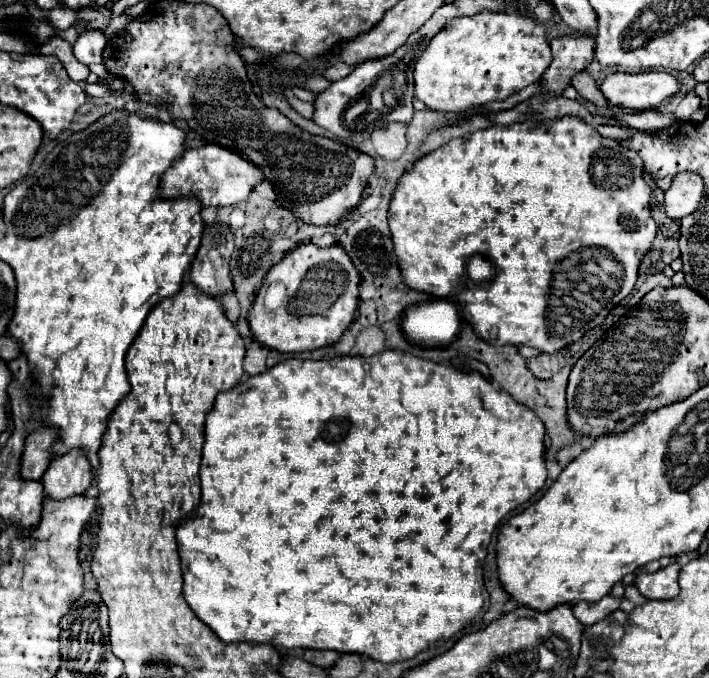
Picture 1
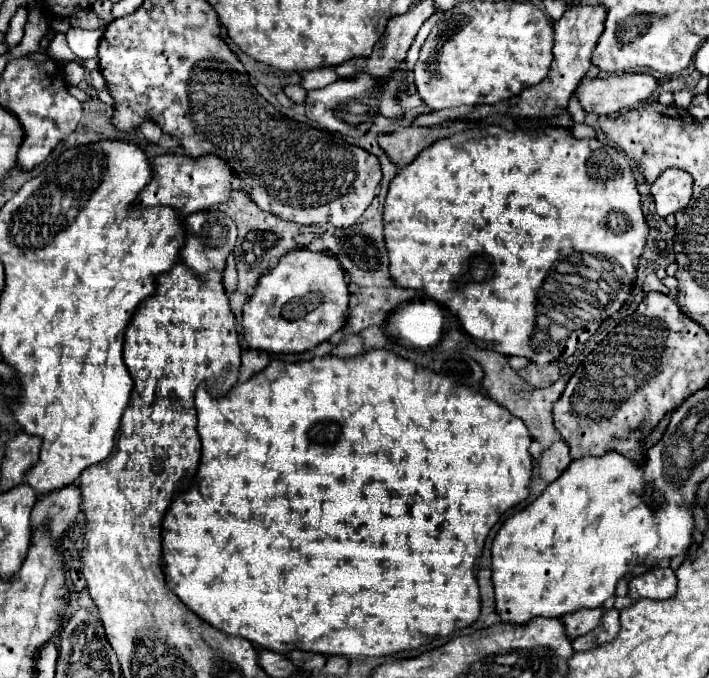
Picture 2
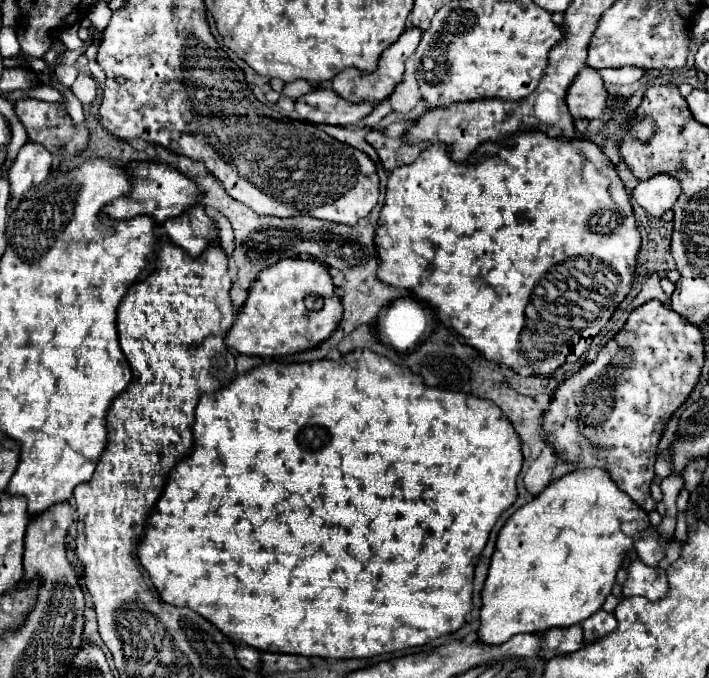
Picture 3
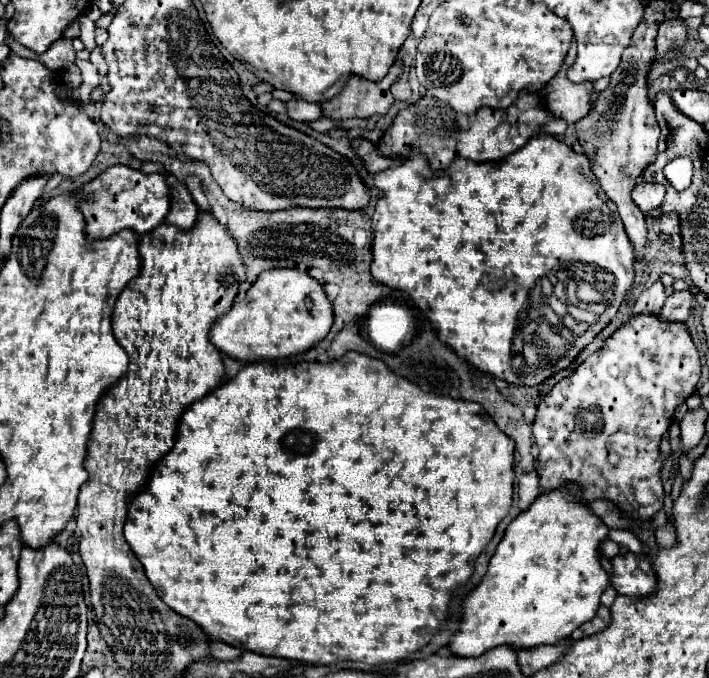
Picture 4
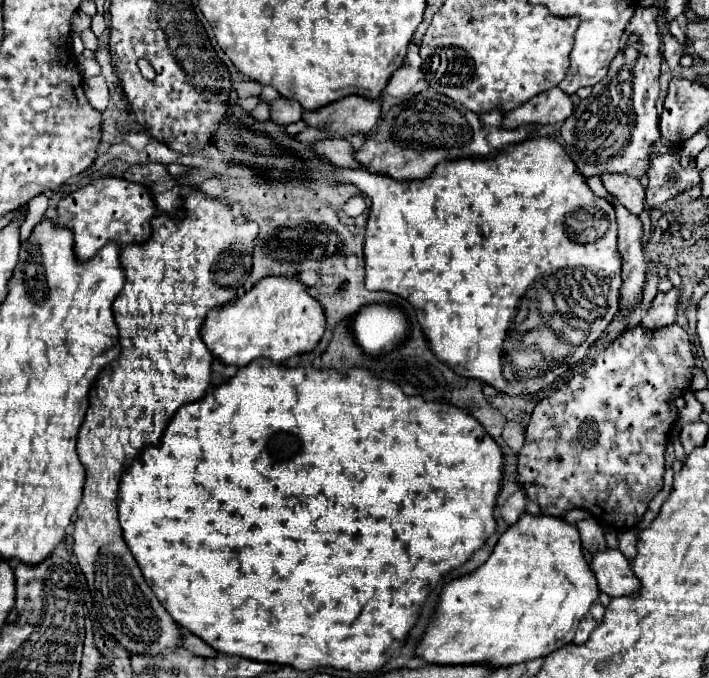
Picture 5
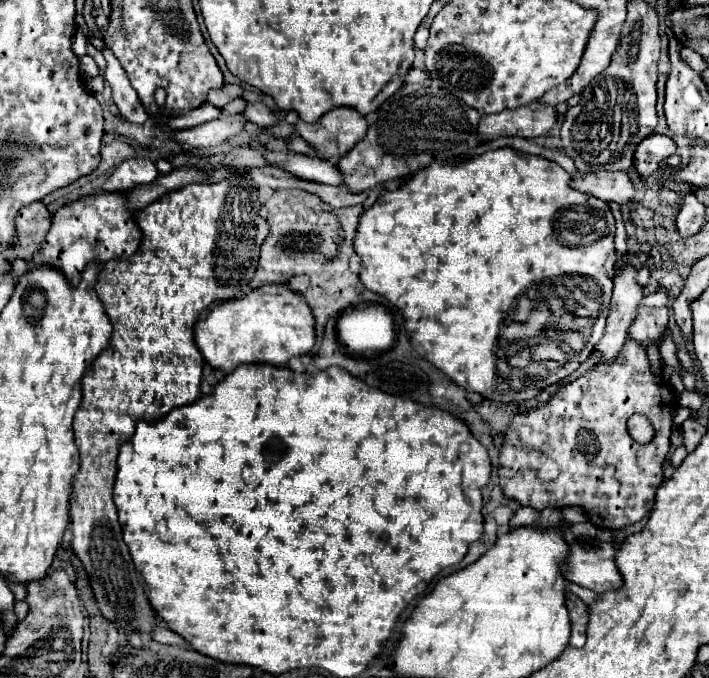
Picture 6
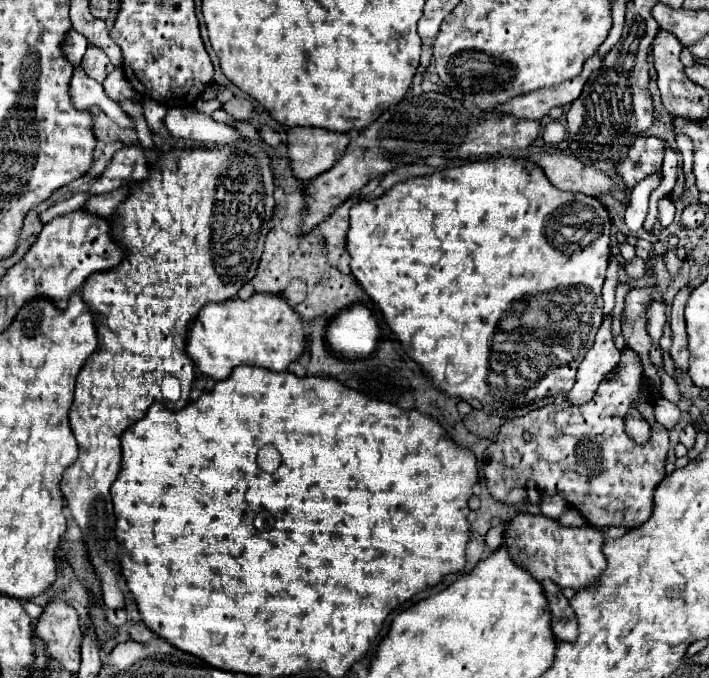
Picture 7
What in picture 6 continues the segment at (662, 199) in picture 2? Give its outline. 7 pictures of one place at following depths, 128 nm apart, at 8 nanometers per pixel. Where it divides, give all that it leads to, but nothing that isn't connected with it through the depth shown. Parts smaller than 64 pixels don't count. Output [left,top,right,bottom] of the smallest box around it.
[570,170,634,204]

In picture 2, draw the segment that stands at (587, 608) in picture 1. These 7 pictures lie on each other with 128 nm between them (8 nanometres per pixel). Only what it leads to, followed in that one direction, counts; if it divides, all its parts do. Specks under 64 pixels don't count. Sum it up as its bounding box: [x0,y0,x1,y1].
[562,608,604,640]

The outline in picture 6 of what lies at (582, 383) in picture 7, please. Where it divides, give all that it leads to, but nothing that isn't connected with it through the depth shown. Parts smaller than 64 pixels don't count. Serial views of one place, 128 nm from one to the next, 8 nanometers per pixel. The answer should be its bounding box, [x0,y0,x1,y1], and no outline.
[594,254,644,364]

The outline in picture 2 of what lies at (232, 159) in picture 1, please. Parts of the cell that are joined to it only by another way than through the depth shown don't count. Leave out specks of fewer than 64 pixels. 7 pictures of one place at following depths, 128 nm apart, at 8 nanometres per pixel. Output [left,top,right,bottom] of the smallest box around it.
[136,154,236,216]

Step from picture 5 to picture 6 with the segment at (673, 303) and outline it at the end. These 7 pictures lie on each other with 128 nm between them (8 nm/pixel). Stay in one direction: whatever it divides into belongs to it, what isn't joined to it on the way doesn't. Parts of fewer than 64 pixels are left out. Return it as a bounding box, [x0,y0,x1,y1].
[628,288,668,376]

